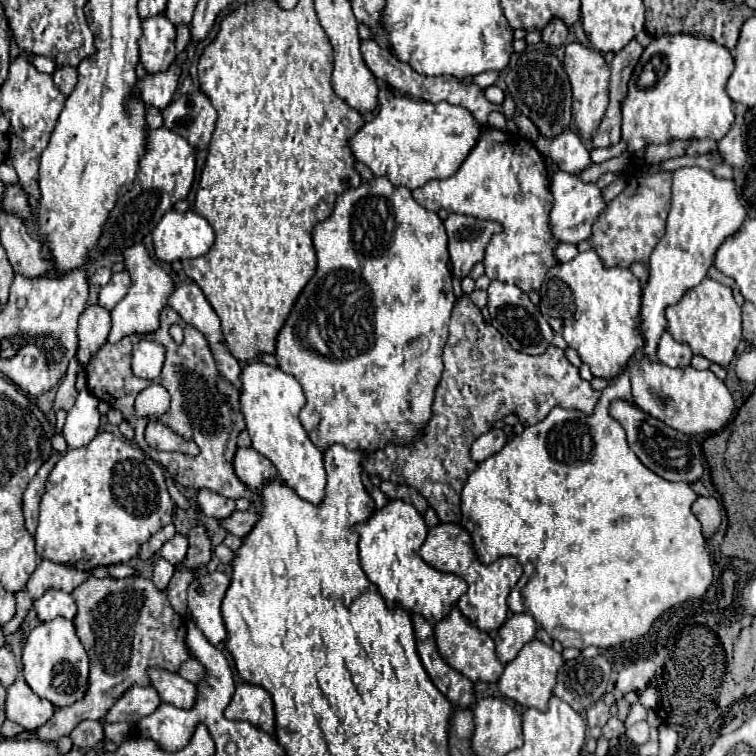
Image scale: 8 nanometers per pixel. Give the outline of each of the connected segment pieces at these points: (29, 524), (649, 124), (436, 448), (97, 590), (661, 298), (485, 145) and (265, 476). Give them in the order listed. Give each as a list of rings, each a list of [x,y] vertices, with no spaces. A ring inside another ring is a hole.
[[[52,453],[52,457],[38,469],[36,477],[28,483],[26,491],[24,491],[24,497],[22,497],[22,509],[24,509],[24,519],[26,519],[26,529],[30,533],[36,531],[38,527],[38,503],[40,503],[40,497],[44,493],[44,483],[54,467],[54,463],[58,461],[60,457],[56,453]]]
[[[666,35],[652,39],[652,43],[644,49],[642,59],[638,61],[634,75],[628,83],[626,99],[622,101],[622,141],[626,141],[630,153],[642,153],[648,145],[666,145],[670,141],[690,141],[690,139],[714,139],[720,141],[730,127],[734,125],[734,103],[726,93],[726,81],[734,69],[732,55],[726,47],[710,41],[706,37],[694,35]],[[642,71],[654,71],[656,79],[648,87],[640,87],[638,79]]]
[[[462,297],[456,301],[450,319],[450,337],[444,347],[444,373],[436,387],[432,419],[422,437],[410,447],[386,445],[382,451],[368,457],[364,471],[378,475],[382,481],[394,481],[418,489],[442,523],[460,523],[460,491],[468,475],[478,467],[470,459],[470,445],[486,433],[492,423],[508,413],[518,415],[524,427],[542,421],[554,407],[578,409],[586,415],[594,411],[600,393],[590,387],[578,369],[566,359],[564,351],[550,347],[542,357],[526,357],[514,353],[506,339],[484,323],[480,309]]]
[[[90,575],[80,587],[76,587],[72,591],[72,597],[78,605],[78,613],[74,617],[74,627],[76,633],[86,649],[86,653],[90,655],[90,677],[88,677],[88,685],[86,685],[86,693],[82,699],[78,699],[72,705],[66,707],[58,707],[56,713],[52,715],[52,719],[42,725],[42,729],[36,731],[38,737],[46,739],[46,741],[58,741],[64,735],[70,735],[70,731],[86,719],[94,719],[100,721],[106,717],[106,713],[110,711],[110,707],[132,687],[140,685],[140,687],[150,687],[150,677],[148,677],[148,669],[152,667],[160,667],[166,671],[180,671],[180,665],[186,663],[188,659],[194,659],[190,649],[186,647],[186,625],[182,621],[182,617],[174,611],[174,607],[168,601],[168,593],[160,591],[152,579],[140,577],[140,575],[132,575],[132,577],[124,577],[124,579],[116,579],[116,577],[104,577],[104,579],[96,579],[94,575]]]
[[[682,167],[674,171],[672,181],[672,209],[668,213],[666,233],[654,247],[648,261],[648,281],[642,289],[642,307],[638,319],[638,333],[644,341],[642,355],[646,359],[656,357],[658,341],[668,327],[666,307],[676,305],[684,293],[696,287],[710,269],[716,249],[722,241],[734,235],[746,219],[734,181],[716,179],[710,171],[698,167]]]
[[[484,127],[478,143],[474,145],[474,149],[470,151],[470,155],[466,157],[466,161],[462,163],[462,167],[458,169],[456,175],[442,179],[442,181],[428,181],[424,187],[414,189],[412,197],[416,203],[420,203],[428,211],[444,209],[448,213],[470,215],[476,219],[488,219],[488,221],[502,223],[502,227],[504,227],[502,233],[492,235],[492,239],[486,245],[486,253],[484,253],[486,275],[490,279],[518,285],[524,293],[540,291],[544,275],[554,265],[558,265],[554,251],[560,245],[560,241],[552,235],[552,227],[550,227],[550,209],[554,205],[554,197],[550,193],[550,185],[548,185],[548,177],[546,177],[546,161],[544,161],[544,157],[540,159],[540,153],[534,147],[534,143],[526,143],[516,133]]]
[[[252,447],[236,451],[234,469],[236,469],[238,479],[246,483],[252,491],[260,491],[268,481],[276,477],[274,465]]]

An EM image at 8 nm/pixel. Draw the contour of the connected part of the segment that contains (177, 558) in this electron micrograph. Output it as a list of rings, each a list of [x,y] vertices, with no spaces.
[[[176,533],[170,541],[166,541],[164,547],[158,551],[158,555],[170,561],[174,567],[182,565],[182,561],[186,559],[186,553],[188,553],[188,539],[180,533]]]

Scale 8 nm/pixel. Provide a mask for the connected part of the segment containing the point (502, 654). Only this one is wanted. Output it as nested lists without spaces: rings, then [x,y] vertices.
[[[528,613],[512,615],[494,635],[496,653],[502,665],[514,661],[514,657],[520,653],[520,649],[530,643],[536,635],[536,623]]]

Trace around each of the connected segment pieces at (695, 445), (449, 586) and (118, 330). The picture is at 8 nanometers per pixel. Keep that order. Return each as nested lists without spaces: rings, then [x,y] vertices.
[[[614,401],[610,405],[610,415],[620,421],[620,425],[626,429],[628,435],[628,445],[630,449],[638,455],[638,459],[656,475],[660,475],[666,481],[682,481],[682,483],[696,483],[704,475],[704,455],[702,447],[696,439],[690,435],[678,433],[676,429],[670,429],[662,421],[650,417],[642,409],[626,403],[626,401]]]
[[[390,499],[382,509],[374,511],[368,521],[358,523],[354,529],[360,535],[358,547],[362,569],[366,577],[380,589],[388,605],[398,601],[404,609],[422,613],[426,621],[436,625],[446,615],[446,609],[450,609],[460,595],[466,593],[468,585],[458,575],[442,573],[420,559],[418,551],[428,535],[428,527],[412,503]]]
[[[136,243],[136,245],[126,247],[122,251],[122,257],[124,257],[124,267],[130,275],[132,285],[130,285],[126,297],[112,309],[112,329],[110,329],[110,335],[108,335],[110,343],[120,341],[122,337],[132,335],[132,333],[152,333],[154,329],[158,329],[160,311],[166,305],[166,299],[174,289],[172,279],[158,265],[158,261],[148,253],[144,243]]]

